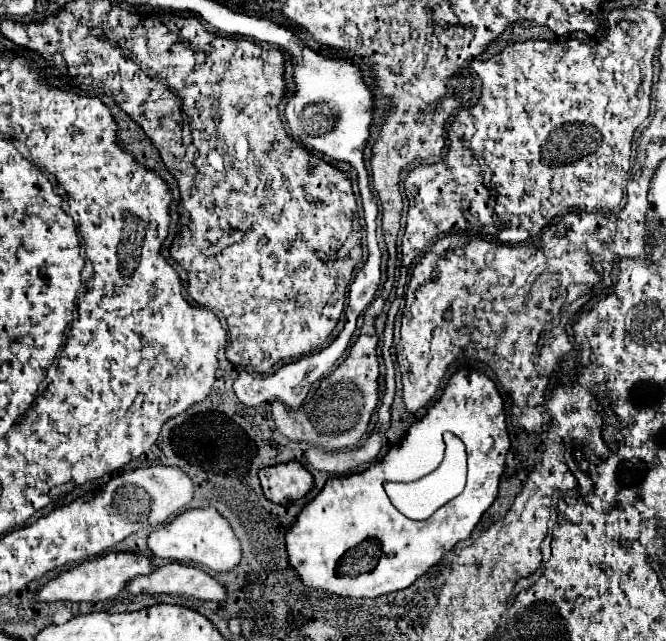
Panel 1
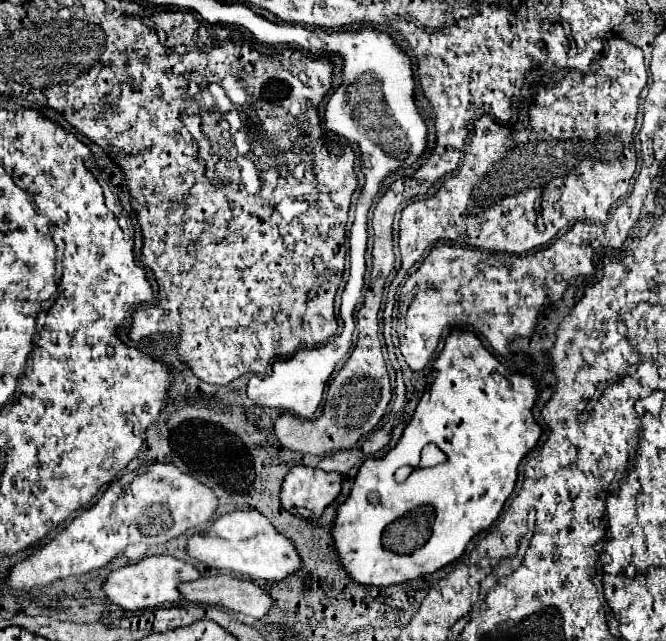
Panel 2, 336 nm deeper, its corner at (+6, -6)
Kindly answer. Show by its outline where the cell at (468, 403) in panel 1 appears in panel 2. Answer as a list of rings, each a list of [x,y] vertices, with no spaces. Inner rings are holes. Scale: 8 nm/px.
[[[452,330],[432,370],[434,372],[426,392],[420,398],[414,418],[406,426],[400,442],[382,458],[368,458],[362,464],[352,494],[336,510],[336,526],[332,530],[334,546],[342,566],[358,584],[402,584],[406,580],[436,572],[460,558],[466,544],[500,516],[504,502],[514,492],[522,458],[538,444],[542,436],[542,426],[532,414],[538,400],[536,378],[532,378],[528,372],[516,372],[504,366],[482,346],[482,342],[478,342],[474,332]],[[426,444],[436,444],[446,454],[446,462],[429,468],[418,467],[420,450]],[[400,466],[415,468],[402,483],[394,478],[394,472]],[[416,508],[422,508],[422,514],[412,514]]]

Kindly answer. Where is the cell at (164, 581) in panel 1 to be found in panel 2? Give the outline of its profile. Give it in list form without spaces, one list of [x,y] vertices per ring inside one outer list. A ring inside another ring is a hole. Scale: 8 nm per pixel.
[[[228,574],[202,576],[196,582],[184,582],[180,592],[190,602],[224,606],[228,610],[254,616],[256,620],[266,616],[274,606],[272,596],[264,588],[256,586],[252,580]]]

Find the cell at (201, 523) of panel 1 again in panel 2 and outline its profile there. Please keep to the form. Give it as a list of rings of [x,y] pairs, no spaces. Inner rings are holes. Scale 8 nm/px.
[[[236,510],[220,516],[204,534],[188,540],[188,554],[208,568],[228,570],[240,578],[288,578],[302,566],[300,554],[290,538],[280,534],[266,516],[256,510]]]

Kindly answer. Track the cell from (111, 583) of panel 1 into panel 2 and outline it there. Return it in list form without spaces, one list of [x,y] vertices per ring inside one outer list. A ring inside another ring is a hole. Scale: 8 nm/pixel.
[[[150,556],[140,560],[138,564],[124,566],[112,574],[108,574],[104,582],[104,592],[110,602],[122,606],[124,610],[142,610],[142,608],[158,608],[158,602],[178,602],[182,598],[178,584],[198,580],[202,574],[196,566],[178,560],[174,556]]]

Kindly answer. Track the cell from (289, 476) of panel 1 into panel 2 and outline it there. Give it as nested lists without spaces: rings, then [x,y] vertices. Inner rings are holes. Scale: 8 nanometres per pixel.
[[[290,468],[280,492],[284,508],[308,520],[318,520],[324,510],[338,498],[344,476],[340,472],[324,472],[320,468]]]

